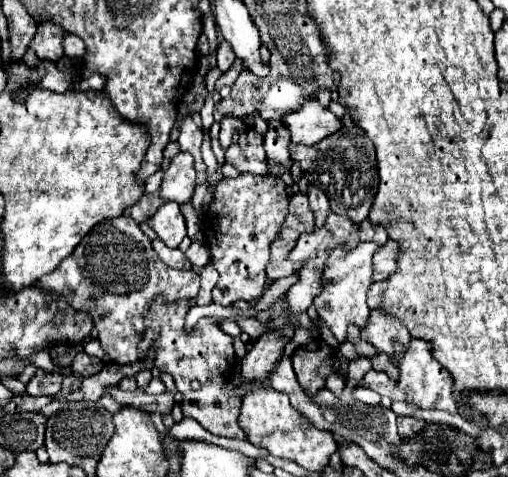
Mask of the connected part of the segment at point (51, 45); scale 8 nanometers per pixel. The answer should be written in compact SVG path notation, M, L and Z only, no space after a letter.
M41 22L29 48L37 54L37 58L57 62L63 56L61 38L63 38L63 28L61 26L53 24L53 22Z

